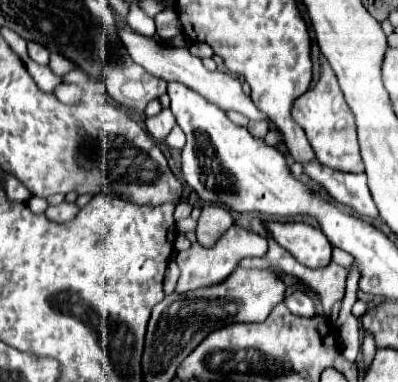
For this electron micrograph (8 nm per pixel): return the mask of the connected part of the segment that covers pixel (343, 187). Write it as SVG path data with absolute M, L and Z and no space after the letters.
M318 160L306 164L304 172L312 180L322 184L336 202L350 206L362 218L378 218L378 210L374 206L372 194L366 184L366 174L348 174L348 172L332 170L322 166Z

